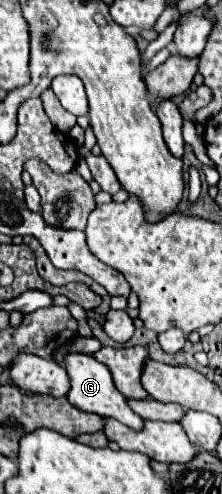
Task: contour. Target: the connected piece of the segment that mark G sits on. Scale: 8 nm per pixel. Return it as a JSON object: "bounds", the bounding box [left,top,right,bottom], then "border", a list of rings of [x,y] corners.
{"bounds":[64,353,144,429],"border":[[[68,353],[64,357],[64,367],[68,371],[70,377],[70,391],[68,391],[68,401],[76,407],[80,407],[82,411],[88,413],[96,413],[102,417],[114,417],[120,423],[132,427],[132,429],[142,429],[144,419],[138,417],[126,403],[126,397],[114,387],[112,383],[112,375],[108,373],[108,369],[104,369],[104,365],[100,365],[92,355],[84,355],[84,353]]]}

